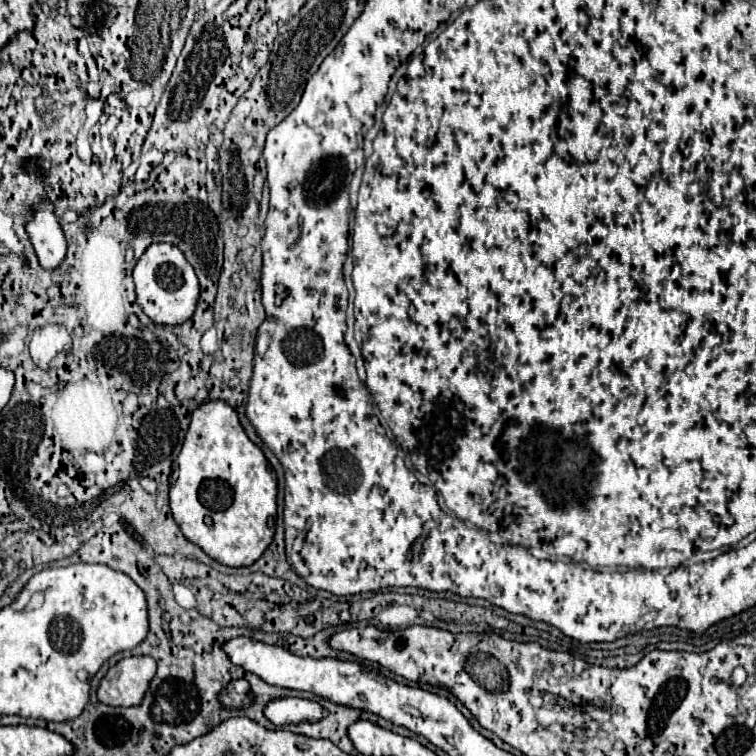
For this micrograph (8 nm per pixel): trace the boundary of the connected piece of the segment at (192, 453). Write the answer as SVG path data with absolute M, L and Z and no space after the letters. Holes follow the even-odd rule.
M223 400L203 402L191 418L181 454L175 460L175 470L171 474L169 506L175 522L179 524L183 536L197 544L203 552L225 566L251 566L273 542L275 530L267 524L269 516L277 512L277 474L267 462L261 448L257 448L239 424L237 412ZM205 516L213 518L213 526L205 524Z

